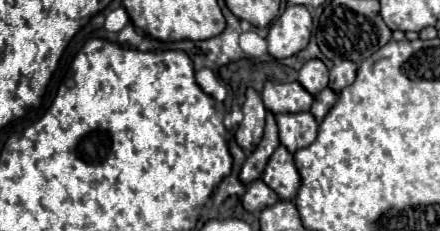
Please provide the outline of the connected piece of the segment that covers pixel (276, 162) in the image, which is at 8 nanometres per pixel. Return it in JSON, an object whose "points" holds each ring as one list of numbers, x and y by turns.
{"points":[[279,146,267,162,267,168,261,180,281,198,281,200,295,200,297,190,301,186,301,176,295,168,293,154,287,152,285,146]]}

